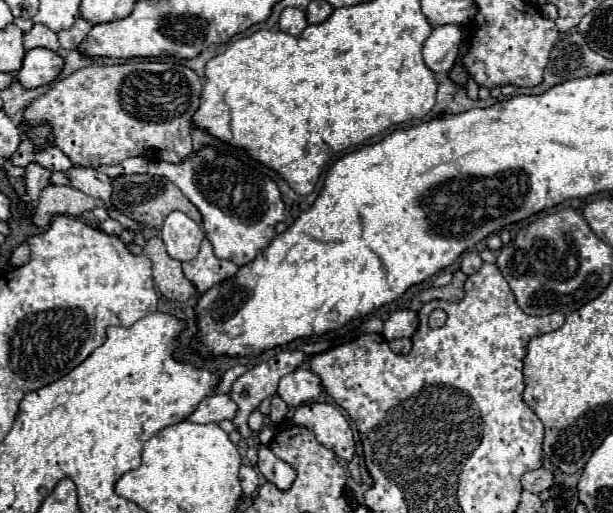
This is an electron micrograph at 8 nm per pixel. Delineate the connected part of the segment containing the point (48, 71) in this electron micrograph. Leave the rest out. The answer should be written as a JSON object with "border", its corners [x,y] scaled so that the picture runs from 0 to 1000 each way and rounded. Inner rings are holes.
{"border":[[[54,94],[41,101],[38,129],[28,140],[28,160],[51,175],[80,164],[103,136],[103,113],[77,94]]]}

